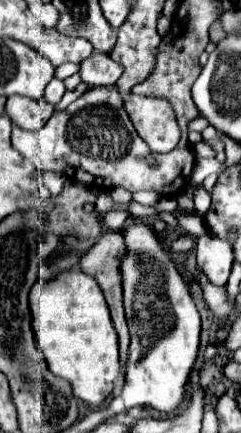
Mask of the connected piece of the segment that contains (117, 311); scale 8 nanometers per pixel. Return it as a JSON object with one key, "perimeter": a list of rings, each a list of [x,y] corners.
{"perimeter":[[[106,231],[88,251],[86,255],[80,259],[80,269],[84,273],[88,273],[90,277],[94,277],[106,297],[106,303],[108,303],[108,309],[110,309],[110,315],[112,315],[112,323],[114,323],[114,329],[118,333],[118,343],[120,343],[120,363],[124,367],[126,359],[128,359],[128,327],[126,327],[126,319],[124,319],[124,305],[122,305],[122,279],[120,279],[120,271],[118,271],[118,257],[122,255],[122,249],[124,243],[122,243],[122,233],[118,231]]]}

